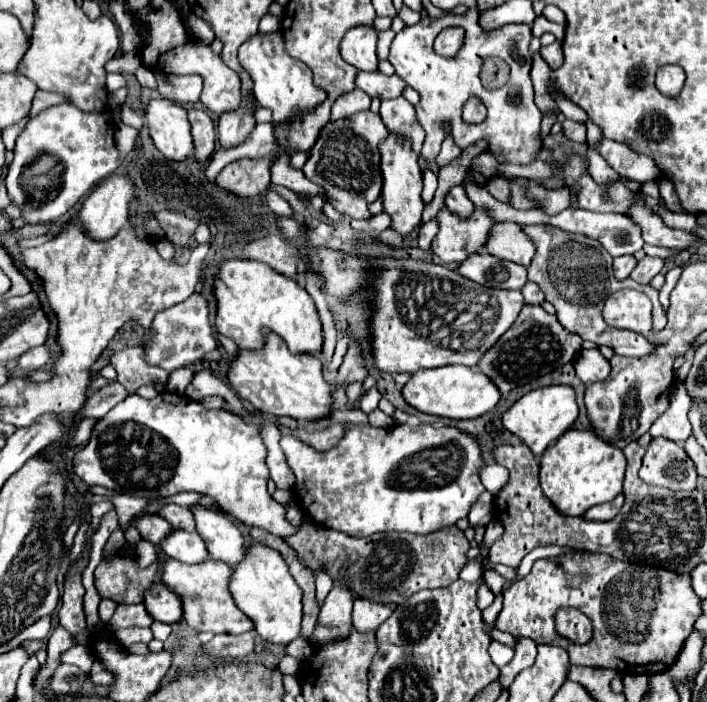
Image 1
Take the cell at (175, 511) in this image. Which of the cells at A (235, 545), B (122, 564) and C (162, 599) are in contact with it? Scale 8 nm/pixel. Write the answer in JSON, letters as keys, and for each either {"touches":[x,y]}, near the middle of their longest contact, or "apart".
{"A":{"touches":[192,516]},"B":"apart","C":"apart"}

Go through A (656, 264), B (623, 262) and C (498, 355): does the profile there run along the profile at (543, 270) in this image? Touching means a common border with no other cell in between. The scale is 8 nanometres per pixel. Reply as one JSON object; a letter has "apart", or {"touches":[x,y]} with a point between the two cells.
{"A":{"touches":[638,282]},"B":{"touches":[613,272]},"C":{"touches":[568,329]}}

